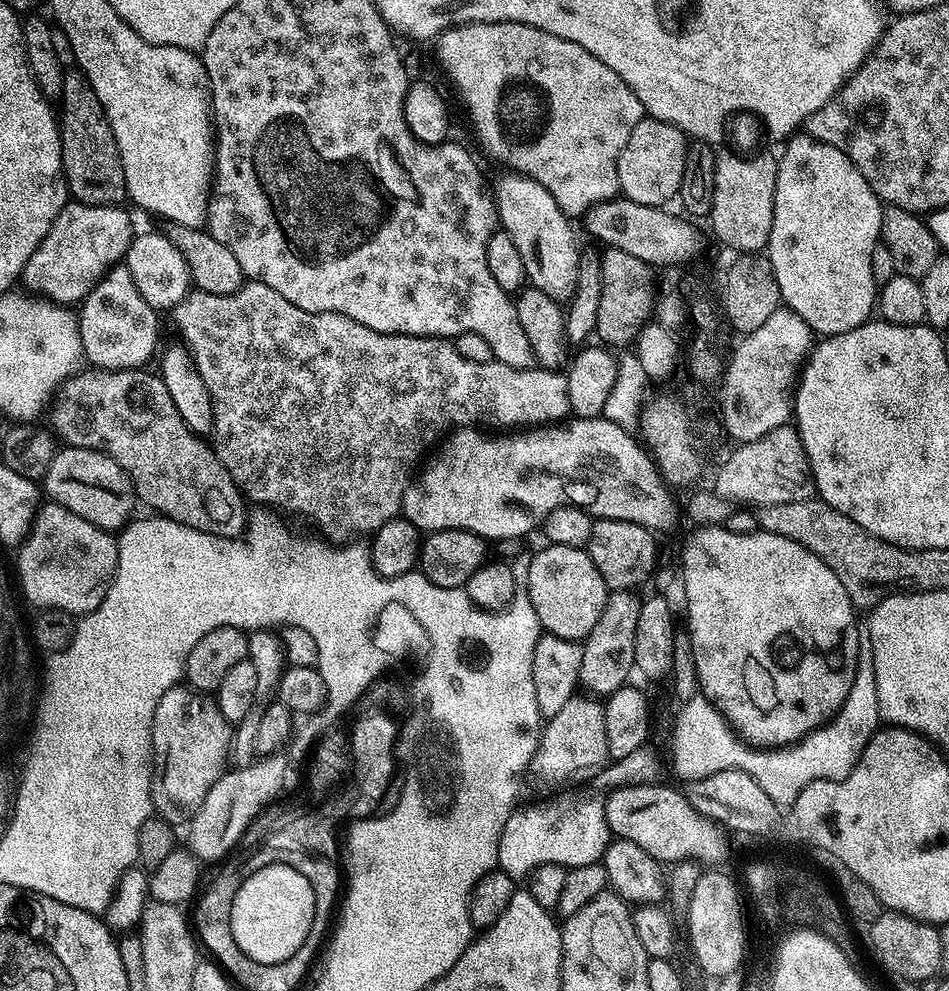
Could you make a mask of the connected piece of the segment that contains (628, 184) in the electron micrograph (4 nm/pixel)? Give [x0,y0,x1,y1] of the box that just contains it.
[616,118,689,208]

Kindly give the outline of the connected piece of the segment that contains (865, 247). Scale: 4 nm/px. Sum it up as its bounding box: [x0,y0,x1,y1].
[766,134,885,338]

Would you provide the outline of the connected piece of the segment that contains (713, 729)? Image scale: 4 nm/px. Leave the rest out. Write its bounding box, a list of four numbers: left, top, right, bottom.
[674,628,881,806]

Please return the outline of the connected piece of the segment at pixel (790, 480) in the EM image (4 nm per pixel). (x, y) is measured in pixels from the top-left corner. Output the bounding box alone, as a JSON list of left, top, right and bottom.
[714,423,816,509]

